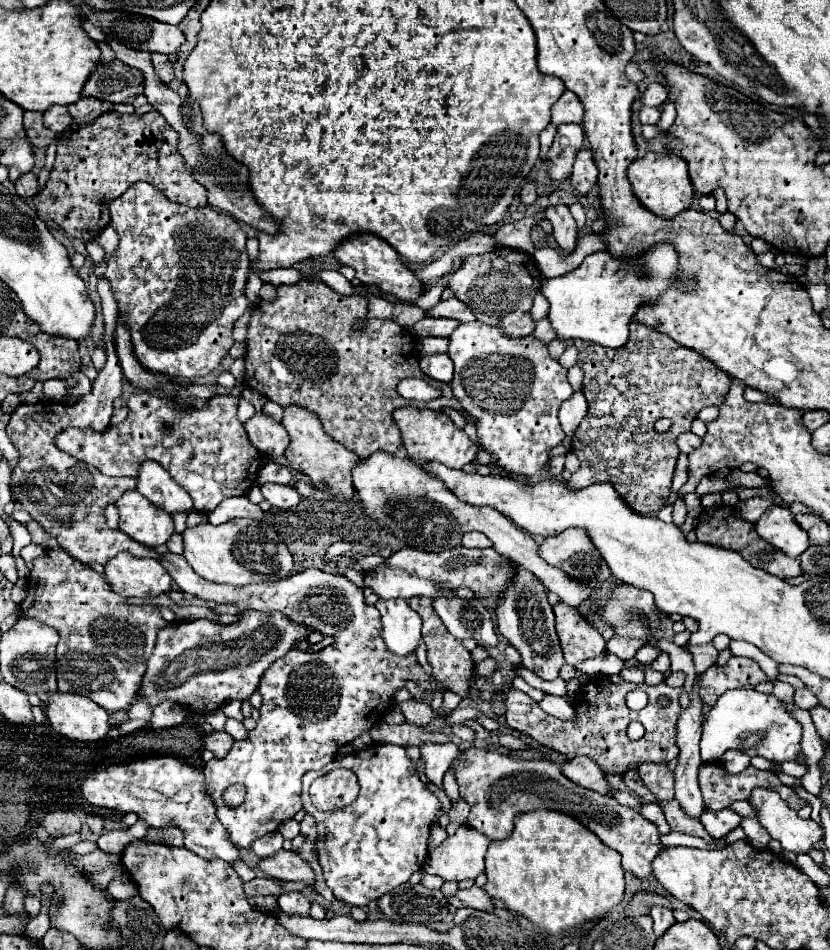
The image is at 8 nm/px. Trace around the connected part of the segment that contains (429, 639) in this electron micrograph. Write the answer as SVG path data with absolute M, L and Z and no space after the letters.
M411 598L407 600L411 606L417 606L417 614L423 620L423 640L427 644L427 660L433 662L433 676L441 682L447 684L449 690L461 694L461 696L469 696L469 676L473 674L473 660L471 654L463 648L461 640L457 640L455 636L451 636L447 632L447 628L441 624L441 620L437 618L437 614L433 612L433 604L431 598Z

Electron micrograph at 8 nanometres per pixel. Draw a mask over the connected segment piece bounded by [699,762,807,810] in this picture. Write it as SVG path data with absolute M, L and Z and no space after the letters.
M703 762L701 768L699 768L699 786L701 786L701 792L703 792L703 800L705 800L705 808L707 808L707 810L723 810L723 808L727 808L731 802L735 802L735 800L749 800L751 790L753 790L753 788L759 788L759 786L761 786L761 788L771 788L771 790L779 792L779 796L781 796L781 798L789 804L789 808L793 808L793 810L801 810L801 808L807 804L805 800L797 798L797 794L793 792L793 788L783 786L783 784L779 782L779 778L777 778L773 772L757 770L757 768L753 768L753 766L745 768L745 770L739 772L739 774L727 774L717 762Z

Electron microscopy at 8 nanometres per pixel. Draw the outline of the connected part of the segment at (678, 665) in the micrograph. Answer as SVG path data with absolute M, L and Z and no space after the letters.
M651 636L651 646L657 646L659 650L667 652L669 654L669 660L671 660L671 670L683 670L687 674L687 684L684 684L684 690L690 695L693 691L694 680L696 677L693 672L693 660L691 660L691 654L687 650L683 650L681 646L675 646L671 640L665 640L665 638L655 638Z

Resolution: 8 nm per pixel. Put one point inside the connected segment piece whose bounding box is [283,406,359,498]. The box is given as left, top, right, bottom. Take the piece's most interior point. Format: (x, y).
(311, 452)

